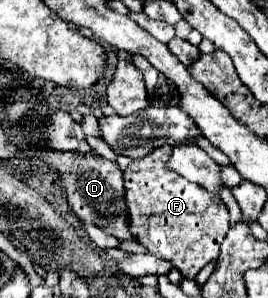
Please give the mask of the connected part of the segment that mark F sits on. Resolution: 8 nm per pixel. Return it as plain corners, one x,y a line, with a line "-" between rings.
161,145
157,151
151,151
149,157
133,161
123,171
129,221
133,235
137,235
137,241
143,243
151,255
173,263
183,277
193,279
207,263
217,259
229,229
229,211
219,199
201,191
197,183
189,183
167,167
171,151
173,147

